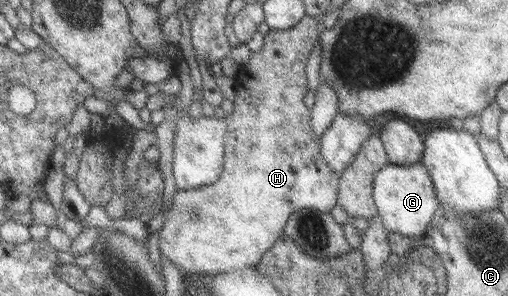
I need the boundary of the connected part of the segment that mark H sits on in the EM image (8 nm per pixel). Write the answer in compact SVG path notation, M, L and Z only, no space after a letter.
M312 16L284 31L271 29L264 36L261 50L254 52L246 64L246 71L254 81L234 84L238 97L236 109L225 117L228 123L227 157L219 181L199 189L178 189L160 231L160 254L174 263L182 274L216 275L256 266L285 236L288 221L296 211L311 208L330 214L339 205L341 175L325 163L320 152L320 139L312 128L310 109L304 103L308 93L306 64L318 38L321 38L318 19Z

